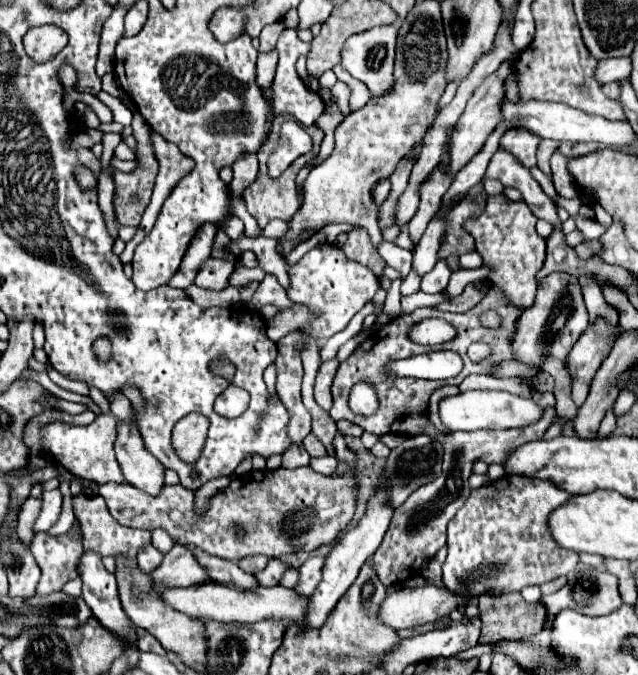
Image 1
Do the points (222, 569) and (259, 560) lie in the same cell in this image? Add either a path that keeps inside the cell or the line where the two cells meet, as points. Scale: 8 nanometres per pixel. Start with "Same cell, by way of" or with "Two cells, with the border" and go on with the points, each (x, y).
Two cells, with the border (238, 563), (238, 565), (241, 567), (241, 570), (244, 570), (246, 573), (254, 575)

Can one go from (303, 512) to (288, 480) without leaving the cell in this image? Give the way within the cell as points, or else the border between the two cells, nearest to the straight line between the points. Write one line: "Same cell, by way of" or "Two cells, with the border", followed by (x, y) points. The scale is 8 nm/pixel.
Same cell, by way of (297, 506)

